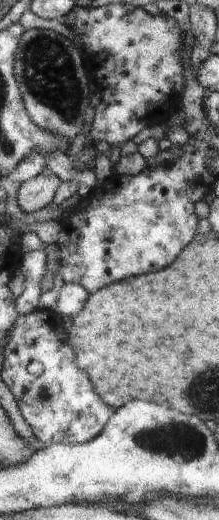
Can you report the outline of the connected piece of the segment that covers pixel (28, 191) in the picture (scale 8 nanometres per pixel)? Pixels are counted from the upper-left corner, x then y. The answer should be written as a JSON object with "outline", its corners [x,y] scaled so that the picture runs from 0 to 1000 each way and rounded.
{"outline":[[[215,321],[192,333],[100,354],[73,373],[73,392],[110,410],[146,410],[205,400],[237,388],[274,346]]]}

